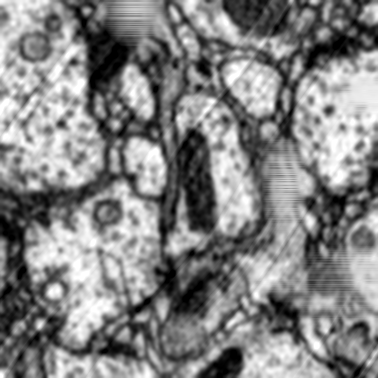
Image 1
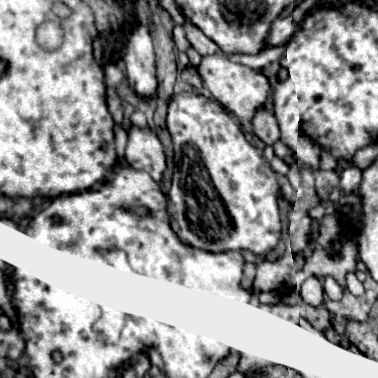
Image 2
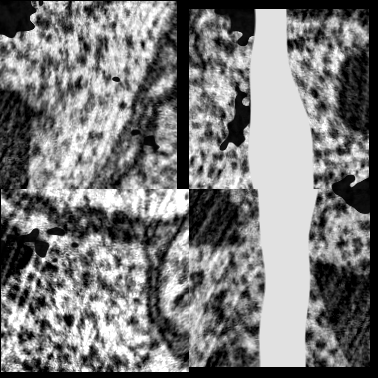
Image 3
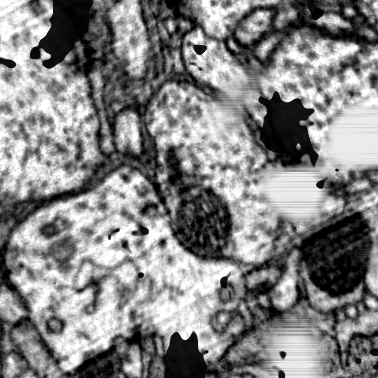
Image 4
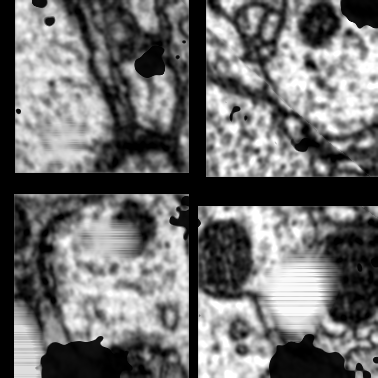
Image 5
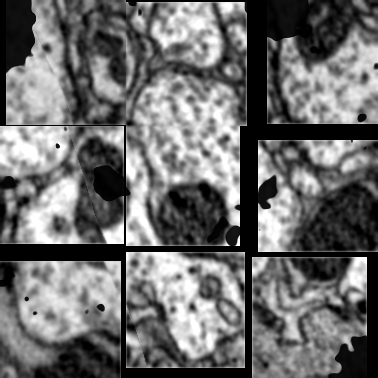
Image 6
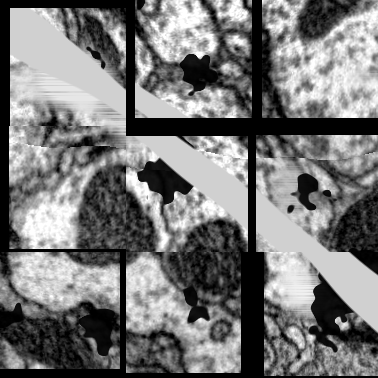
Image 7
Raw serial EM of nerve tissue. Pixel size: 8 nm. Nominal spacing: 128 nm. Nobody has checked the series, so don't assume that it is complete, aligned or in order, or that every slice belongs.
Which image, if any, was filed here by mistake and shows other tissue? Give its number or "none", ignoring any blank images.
3

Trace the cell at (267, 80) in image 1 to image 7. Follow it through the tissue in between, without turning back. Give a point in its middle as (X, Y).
(179, 34)

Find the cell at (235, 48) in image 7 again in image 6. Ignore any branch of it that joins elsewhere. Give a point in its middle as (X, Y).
(238, 37)

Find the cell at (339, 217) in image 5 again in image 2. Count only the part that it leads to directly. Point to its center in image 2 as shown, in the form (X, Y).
(349, 179)

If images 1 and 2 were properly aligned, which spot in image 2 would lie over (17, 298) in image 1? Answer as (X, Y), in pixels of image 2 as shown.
(17, 335)

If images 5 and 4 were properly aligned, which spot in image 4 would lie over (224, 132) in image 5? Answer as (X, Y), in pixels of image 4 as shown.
(184, 133)

